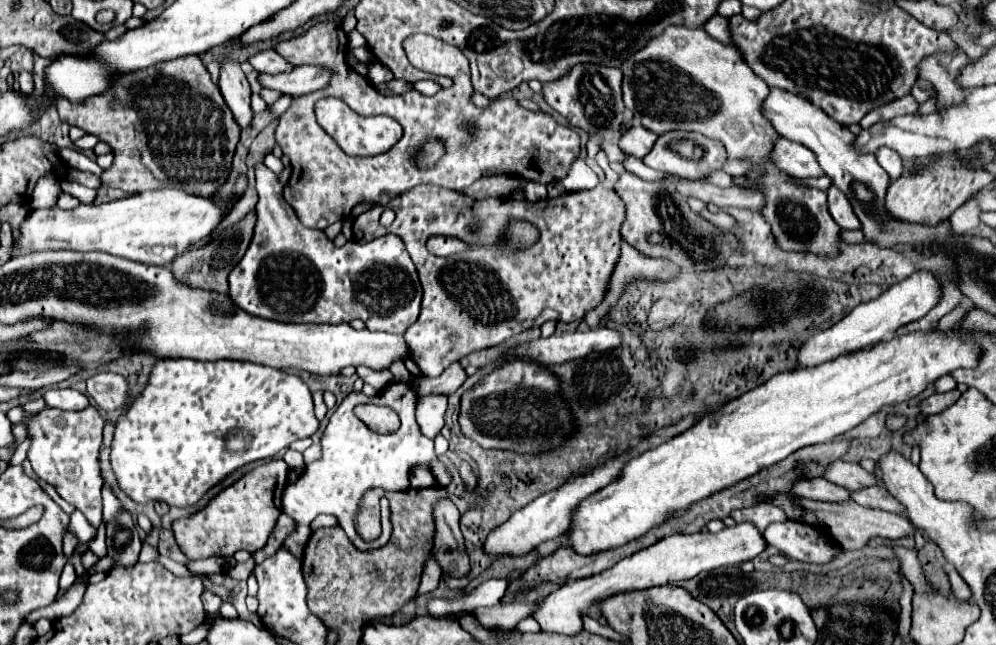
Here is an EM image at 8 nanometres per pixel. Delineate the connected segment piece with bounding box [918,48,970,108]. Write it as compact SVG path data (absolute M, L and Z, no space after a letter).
M958 48L954 52L938 52L934 56L924 56L920 62L920 78L926 78L938 90L938 108L942 104L956 104L956 100L964 100L966 92L956 88L956 76L960 68L968 64L968 56Z

